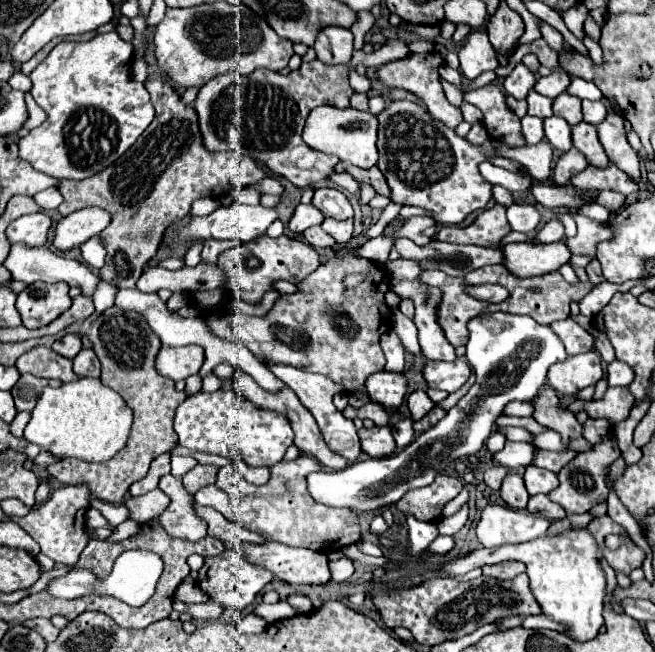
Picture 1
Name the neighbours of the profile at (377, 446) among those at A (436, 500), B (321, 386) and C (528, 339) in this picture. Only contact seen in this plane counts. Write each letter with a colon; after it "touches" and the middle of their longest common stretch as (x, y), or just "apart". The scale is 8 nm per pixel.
A: apart
B: touches (359, 440)
C: touches (382, 457)

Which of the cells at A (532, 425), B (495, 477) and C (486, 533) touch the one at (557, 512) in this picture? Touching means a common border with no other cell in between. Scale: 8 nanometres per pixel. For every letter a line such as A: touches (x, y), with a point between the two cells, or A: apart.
A: apart
B: apart
C: touches (538, 515)

